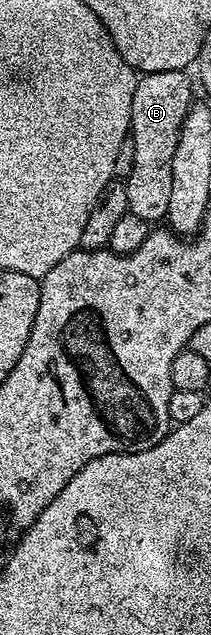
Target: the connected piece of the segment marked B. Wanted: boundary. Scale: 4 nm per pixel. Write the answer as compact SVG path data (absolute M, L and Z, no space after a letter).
M184 70L141 74L135 84L135 96L131 99L129 132L135 140L135 164L131 176L124 179L127 204L130 214L140 216L150 224L160 223L157 221L165 218L167 204L171 201L171 162L179 144L183 120L195 101L189 76Z

